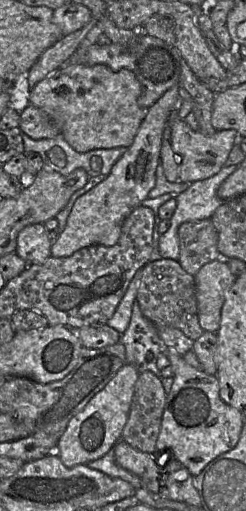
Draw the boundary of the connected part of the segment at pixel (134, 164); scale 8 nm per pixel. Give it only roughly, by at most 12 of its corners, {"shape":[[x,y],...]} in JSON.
{"shape":[[179,84],[146,110],[132,144],[76,200],[52,257],[113,246],[155,186]]}

